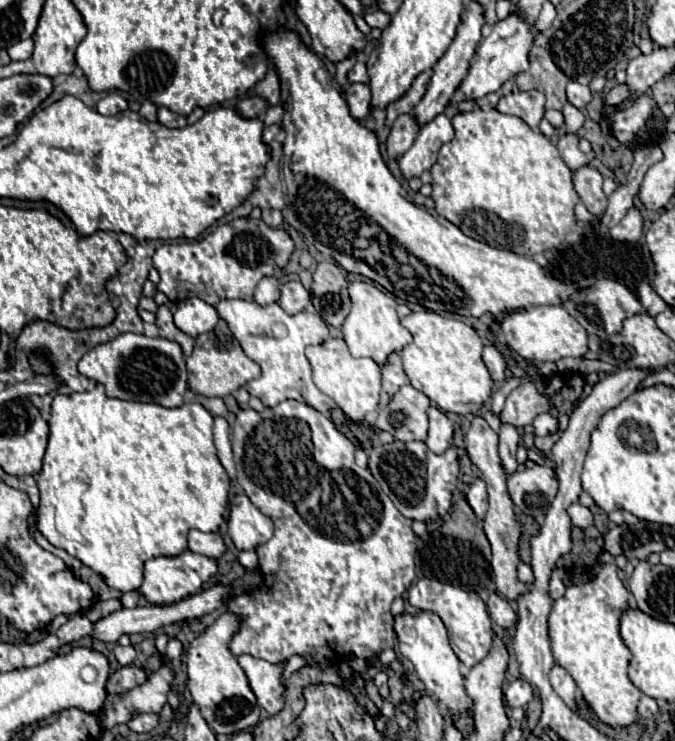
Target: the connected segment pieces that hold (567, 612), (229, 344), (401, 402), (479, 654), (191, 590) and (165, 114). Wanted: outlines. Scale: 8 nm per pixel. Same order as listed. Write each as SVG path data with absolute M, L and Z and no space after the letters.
M605 563L593 579L581 585L569 585L565 595L559 597L553 603L553 609L549 613L549 641L555 661L567 669L567 673L573 677L577 687L583 693L583 699L591 707L591 711L607 725L631 725L633 721L639 721L637 717L637 703L641 697L641 691L631 683L627 677L627 665L631 659L631 651L623 643L619 635L619 617L623 609L629 607L629 593L623 587L623 583L617 577L617 567L613 563Z
M219 319L217 329L223 329L223 335L217 335L215 331L199 335L195 339L193 353L187 357L189 387L191 387L191 391L205 395L205 397L227 397L233 391L237 391L239 387L243 387L247 381L257 379L261 375L259 365L243 353L241 345L237 343L237 339L233 337L233 333L229 331L229 327L223 319Z
M403 385L387 403L379 409L375 427L391 431L399 441L425 441L427 439L427 409L431 401L425 393Z
M421 579L409 589L409 603L421 611L433 611L441 617L449 633L451 649L467 667L477 665L489 653L493 643L491 619L487 615L487 605L475 591L463 591L449 583L439 583L437 579Z
M185 551L177 557L155 557L145 563L145 577L139 587L139 593L151 603L151 605L171 605L177 601L183 601L185 597L191 597L199 593L201 585L217 571L217 561L207 559L203 555Z
M159 107L159 121L161 121L165 127L185 127L185 125L187 125L185 115L173 113L173 111L165 109L165 107Z

